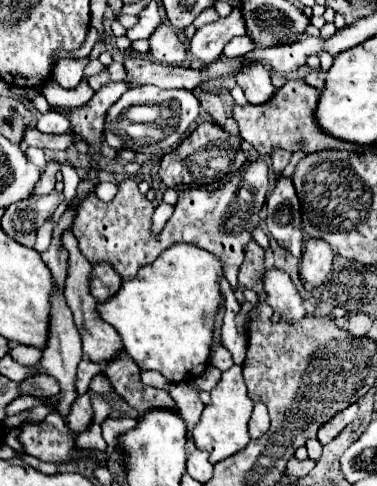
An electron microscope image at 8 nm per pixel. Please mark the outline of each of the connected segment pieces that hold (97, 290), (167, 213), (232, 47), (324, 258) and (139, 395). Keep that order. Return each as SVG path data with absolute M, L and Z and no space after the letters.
M106 262L102 264L94 264L92 266L92 276L90 276L90 294L98 300L104 302L110 296L114 296L118 292L122 284L120 274Z
M160 202L158 204L158 208L154 210L152 215L152 233L158 234L164 228L166 222L172 216L172 212L174 212L174 206L170 206L166 202Z
M238 36L236 40L228 42L226 48L224 48L224 56L228 58L236 58L236 56L244 56L248 52L254 50L254 42L250 36Z
M308 238L302 254L302 270L300 270L302 282L310 286L320 286L332 270L332 258L334 252L328 242L320 238Z
M126 352L120 354L120 360L112 360L112 364L104 364L102 368L114 392L124 402L128 402L130 408L134 408L138 414L146 414L148 410L156 410L156 408L178 412L176 402L166 390L150 388L140 382L140 376L138 376L140 368L136 366L136 362L130 360Z

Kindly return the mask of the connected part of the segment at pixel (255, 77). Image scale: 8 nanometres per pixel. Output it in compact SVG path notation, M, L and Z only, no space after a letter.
M246 64L236 72L234 78L250 104L264 104L264 100L276 92L270 82L270 72L262 64Z

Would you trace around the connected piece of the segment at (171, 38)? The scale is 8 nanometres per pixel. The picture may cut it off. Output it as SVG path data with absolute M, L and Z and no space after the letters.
M160 24L154 34L150 36L150 54L156 62L160 64L182 64L186 60L186 46L180 42L180 38L176 36L176 32L166 26Z

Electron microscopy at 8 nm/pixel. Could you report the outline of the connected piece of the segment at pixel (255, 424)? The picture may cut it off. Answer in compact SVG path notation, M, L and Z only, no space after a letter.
M258 402L254 406L254 412L252 412L252 418L250 418L250 424L248 424L248 432L250 432L250 438L260 438L266 430L270 428L270 416L268 416L268 410L262 402Z

